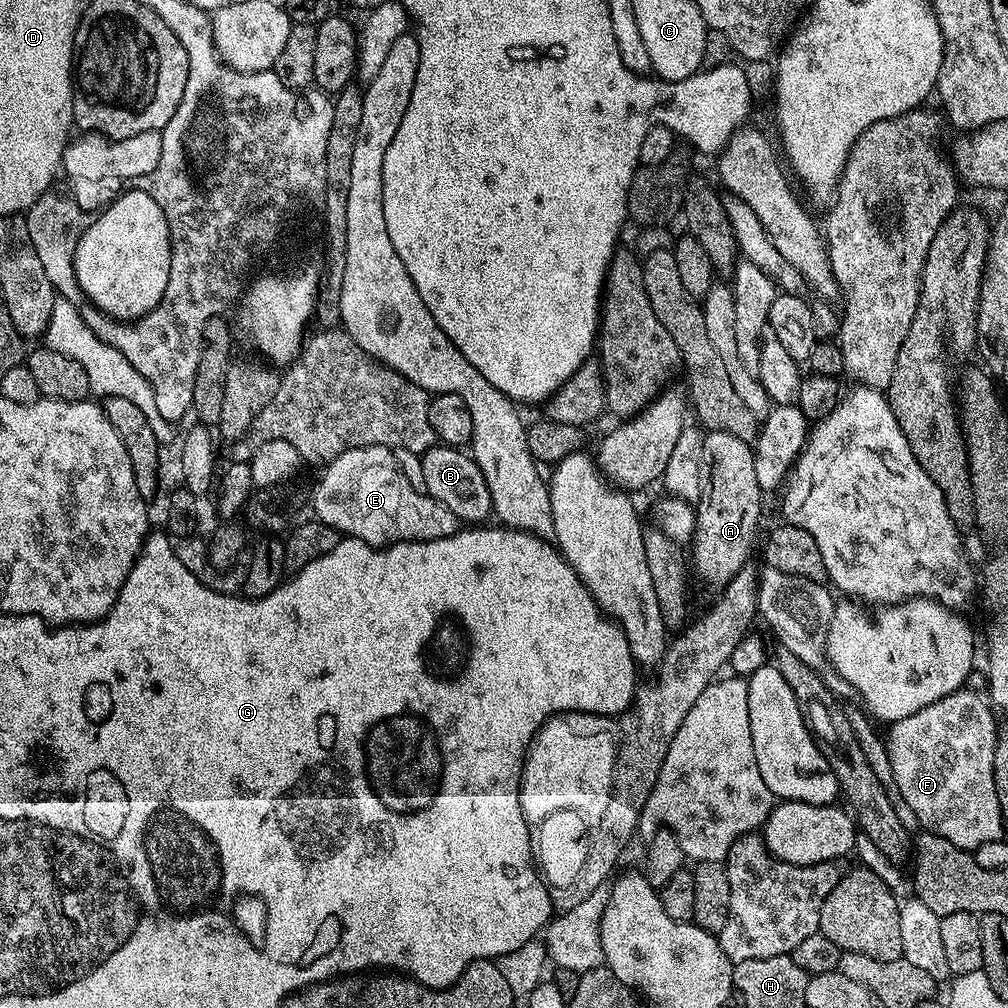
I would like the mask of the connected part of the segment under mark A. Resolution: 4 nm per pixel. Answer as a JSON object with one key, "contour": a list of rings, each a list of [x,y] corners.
{"contour":[[[708,432],[702,442],[702,495],[696,511],[696,534],[690,545],[690,564],[695,575],[697,572],[716,590],[723,589],[751,561],[748,559],[756,544],[756,531],[760,528],[760,497],[762,491],[755,470],[753,445],[742,438],[734,438],[734,434]]]}

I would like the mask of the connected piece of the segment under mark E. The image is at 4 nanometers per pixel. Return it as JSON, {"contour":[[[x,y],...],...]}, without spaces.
{"contour":[[[362,446],[346,450],[323,469],[316,489],[310,492],[311,514],[345,537],[388,546],[410,540],[437,540],[460,531],[462,522],[442,502],[427,492],[414,490],[402,474],[396,453],[386,446]]]}

